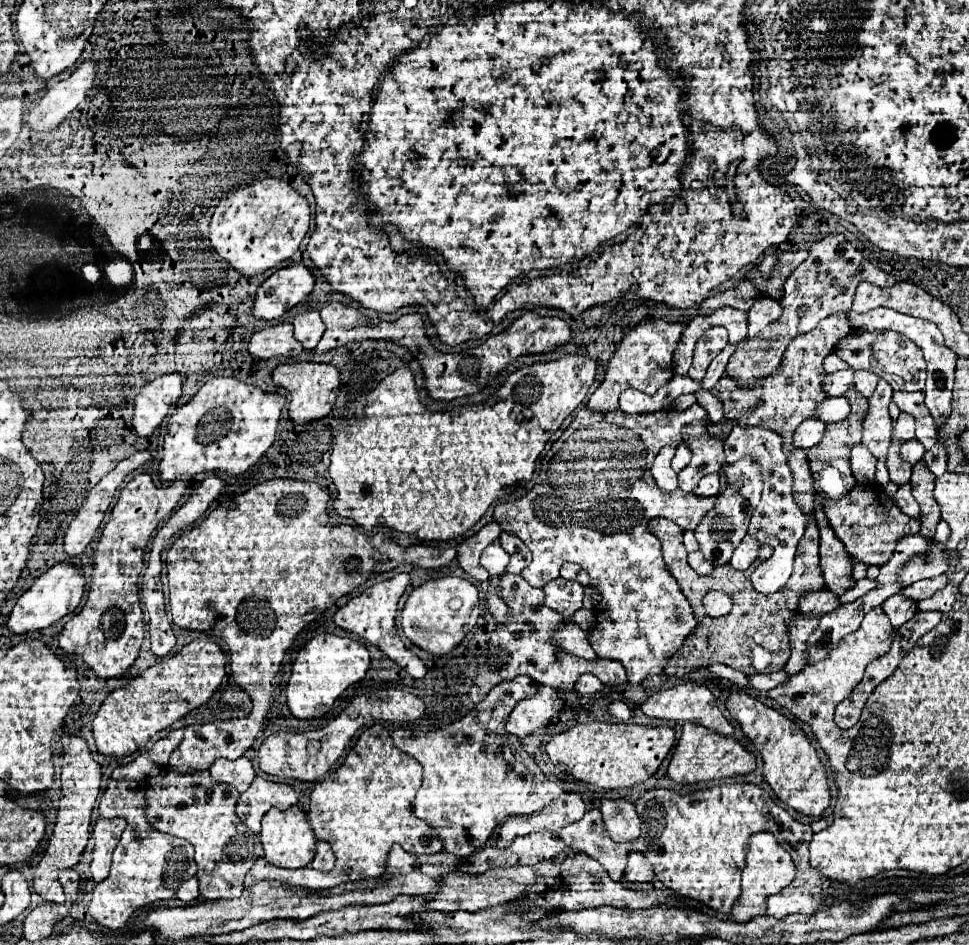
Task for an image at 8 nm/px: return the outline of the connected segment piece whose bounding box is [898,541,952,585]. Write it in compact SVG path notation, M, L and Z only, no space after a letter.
M932 541L928 543L928 551L924 555L912 555L908 563L898 571L898 581L902 585L912 585L914 581L928 579L928 577L938 577L948 571L952 555L944 547L944 543Z

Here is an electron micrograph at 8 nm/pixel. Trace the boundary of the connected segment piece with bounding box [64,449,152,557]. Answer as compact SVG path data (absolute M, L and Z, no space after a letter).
M144 449L144 451L136 451L130 459L122 459L122 461L120 461L120 463L118 463L106 477L102 477L102 479L88 491L86 501L82 503L82 507L78 509L76 516L71 521L66 531L64 531L64 549L66 549L68 555L74 557L74 555L84 553L84 549L86 549L88 543L92 541L94 533L98 531L98 527L100 527L100 523L102 523L102 519L104 519L104 513L106 513L106 509L108 509L108 505L110 505L110 501L112 501L116 489L120 487L120 483L126 479L128 473L132 473L134 469L138 469L140 465L144 465L150 457L152 457L152 455L150 455L148 449Z

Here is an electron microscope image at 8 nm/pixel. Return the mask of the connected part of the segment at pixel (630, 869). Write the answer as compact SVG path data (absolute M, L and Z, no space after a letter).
M632 851L628 853L628 865L624 871L628 881L652 881L654 879L654 869L652 865L646 861L646 855L640 851Z

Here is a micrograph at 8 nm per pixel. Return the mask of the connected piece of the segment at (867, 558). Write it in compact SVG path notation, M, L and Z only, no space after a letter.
M856 487L842 497L842 501L820 501L824 515L830 521L830 527L834 529L836 537L846 545L846 551L852 559L862 561L866 565L882 565L888 561L888 555L892 555L896 539L918 533L918 519L912 519L904 515L892 499L872 487L872 491L856 491Z

